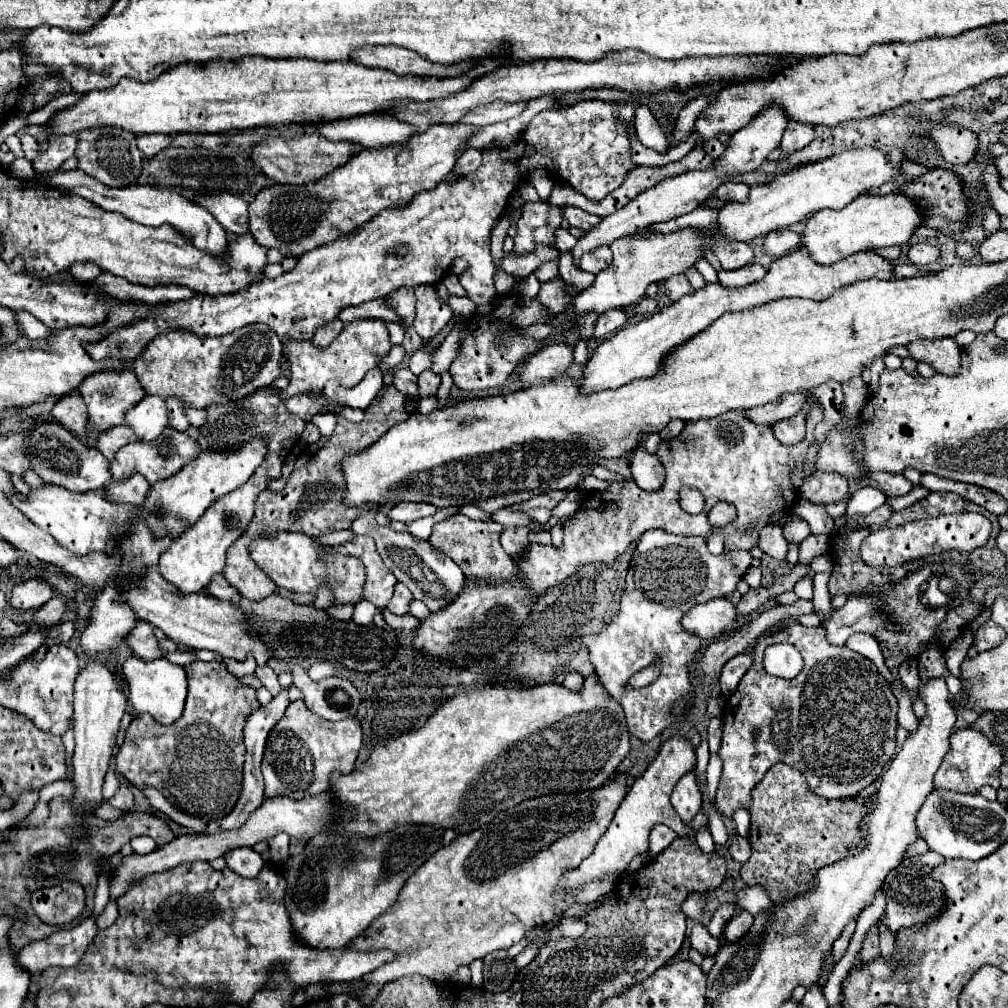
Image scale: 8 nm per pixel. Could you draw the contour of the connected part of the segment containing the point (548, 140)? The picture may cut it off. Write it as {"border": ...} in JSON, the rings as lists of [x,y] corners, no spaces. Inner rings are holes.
{"border":[[[580,100],[568,110],[544,110],[532,118],[520,142],[514,146],[482,150],[482,164],[474,174],[462,176],[452,184],[442,180],[432,192],[416,194],[410,206],[384,210],[350,238],[302,254],[304,258],[298,258],[294,270],[274,280],[264,278],[252,282],[248,288],[232,294],[210,296],[196,292],[190,300],[156,304],[146,318],[118,328],[100,342],[86,346],[86,350],[94,360],[112,356],[132,364],[154,336],[170,328],[184,328],[200,336],[222,336],[252,322],[268,324],[280,338],[288,334],[304,340],[312,338],[318,328],[332,322],[340,310],[350,304],[384,298],[402,286],[440,282],[454,258],[468,262],[462,274],[462,286],[470,300],[474,304],[486,304],[496,296],[494,274],[498,270],[522,278],[538,270],[544,262],[558,260],[560,256],[554,246],[526,254],[516,254],[514,250],[508,254],[504,252],[498,262],[490,252],[490,230],[502,216],[508,196],[534,168],[562,174],[564,182],[592,202],[600,202],[606,194],[616,190],[634,164],[630,162],[630,140],[614,104]]]}

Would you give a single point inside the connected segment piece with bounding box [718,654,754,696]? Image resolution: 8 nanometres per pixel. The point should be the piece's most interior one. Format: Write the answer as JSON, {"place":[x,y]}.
{"place":[732,673]}

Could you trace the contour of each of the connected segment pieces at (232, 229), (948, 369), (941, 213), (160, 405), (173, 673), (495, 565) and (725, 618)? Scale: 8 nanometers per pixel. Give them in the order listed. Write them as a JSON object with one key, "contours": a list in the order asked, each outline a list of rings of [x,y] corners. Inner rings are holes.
{"contours":[[[[230,192],[210,194],[210,198],[198,198],[198,204],[204,206],[222,226],[226,232],[242,236],[250,232],[248,226],[248,202]]],[[[918,338],[906,344],[910,356],[918,362],[930,364],[940,374],[956,374],[960,366],[960,346],[954,338]]],[[[934,168],[922,176],[918,176],[916,180],[910,180],[904,186],[900,186],[896,190],[896,194],[902,194],[902,196],[914,200],[914,204],[922,212],[922,224],[930,224],[930,228],[940,230],[942,234],[954,234],[966,226],[968,206],[966,206],[964,194],[962,194],[962,184],[960,184],[958,174],[954,174],[950,170]]],[[[150,394],[144,396],[138,404],[134,404],[130,410],[126,410],[124,424],[140,440],[152,440],[168,424],[164,400],[158,396],[150,396]]],[[[128,658],[124,662],[124,676],[128,684],[128,700],[132,704],[132,710],[142,714],[152,714],[158,722],[170,724],[180,718],[184,710],[184,700],[186,700],[186,672],[182,666],[176,666],[164,658],[158,660],[142,660],[142,658]]],[[[455,514],[449,518],[434,524],[430,534],[430,544],[448,554],[466,576],[476,576],[480,582],[502,582],[518,574],[512,558],[502,550],[498,534],[502,526],[497,522],[474,521],[462,514]],[[456,540],[456,542],[446,542]]],[[[714,598],[704,604],[696,604],[682,616],[686,632],[710,640],[718,634],[728,634],[736,628],[736,606],[726,598]]]]}

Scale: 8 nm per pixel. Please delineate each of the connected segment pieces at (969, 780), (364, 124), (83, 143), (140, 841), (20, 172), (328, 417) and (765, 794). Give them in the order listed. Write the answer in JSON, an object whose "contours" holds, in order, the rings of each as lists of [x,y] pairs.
{"contours":[[[[962,728],[952,734],[950,738],[950,750],[944,756],[938,772],[934,774],[934,786],[942,790],[956,790],[964,794],[976,794],[982,786],[998,788],[998,770],[1002,766],[1002,754],[998,754],[998,748],[982,734],[978,734],[972,728]]],[[[366,114],[346,120],[322,122],[322,130],[330,140],[348,140],[360,144],[364,148],[380,148],[390,144],[406,144],[406,140],[414,134],[410,126],[394,120],[384,114]]],[[[96,128],[82,130],[78,134],[76,156],[78,156],[78,168],[94,176],[96,180],[104,182],[106,186],[136,184],[136,178],[140,176],[140,168],[142,168],[142,152],[136,146],[136,136],[124,130],[114,130],[110,134],[104,132],[98,138],[96,138]]],[[[138,836],[132,839],[131,846],[136,850],[136,853],[139,855],[145,855],[154,851],[156,842],[147,836]]],[[[16,158],[10,166],[10,174],[16,178],[22,178],[22,180],[32,180],[36,176],[32,164],[26,158]]],[[[332,413],[316,414],[312,417],[311,423],[317,425],[322,436],[329,437],[333,434],[337,419]]],[[[774,764],[762,782],[752,790],[752,826],[750,826],[750,840],[752,840],[752,856],[746,864],[742,864],[740,876],[748,886],[762,886],[766,888],[770,900],[780,902],[788,894],[804,892],[808,886],[812,886],[814,870],[836,862],[838,858],[844,858],[848,848],[858,844],[858,822],[862,820],[862,814],[866,814],[866,802],[858,798],[848,800],[826,800],[818,798],[812,790],[808,790],[804,776],[790,768],[788,764]]]]}

